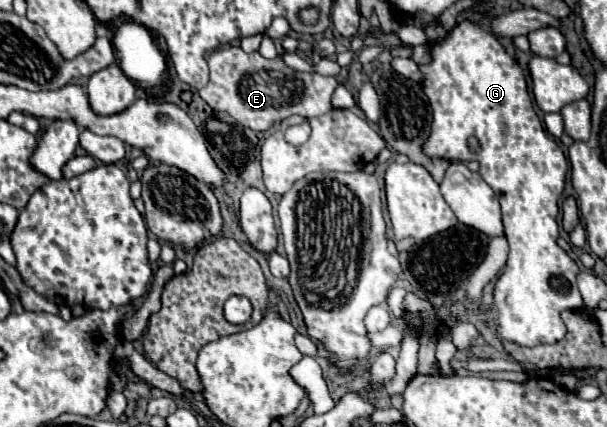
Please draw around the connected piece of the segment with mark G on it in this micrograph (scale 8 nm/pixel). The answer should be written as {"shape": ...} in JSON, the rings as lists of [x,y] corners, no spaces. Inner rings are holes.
{"shape":[[[460,22],[442,42],[430,46],[432,64],[420,66],[424,72],[424,92],[432,104],[434,120],[432,132],[424,144],[428,156],[446,158],[450,162],[480,162],[480,174],[484,182],[494,190],[502,206],[504,236],[510,244],[510,256],[504,272],[494,286],[494,308],[496,308],[496,334],[500,340],[514,342],[518,346],[554,344],[564,338],[566,326],[560,318],[562,310],[582,308],[582,298],[576,286],[576,274],[580,272],[576,262],[556,244],[558,238],[558,198],[566,186],[568,162],[554,142],[540,118],[534,112],[522,68],[502,48],[500,40],[472,22]],[[468,138],[476,138],[480,148],[470,150]]]}

